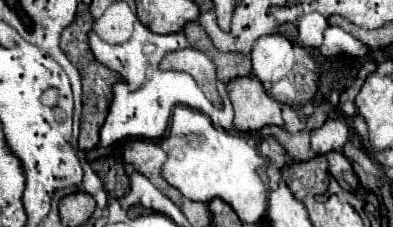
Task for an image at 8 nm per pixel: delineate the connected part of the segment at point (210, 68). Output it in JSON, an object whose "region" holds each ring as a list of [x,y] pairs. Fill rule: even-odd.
{"region":[[[180,49],[180,51],[172,51],[168,53],[162,63],[160,69],[174,69],[174,71],[184,71],[190,73],[196,83],[202,87],[204,95],[212,101],[212,105],[222,107],[222,99],[216,91],[216,69],[214,63],[208,55],[204,55],[198,49]]]}

